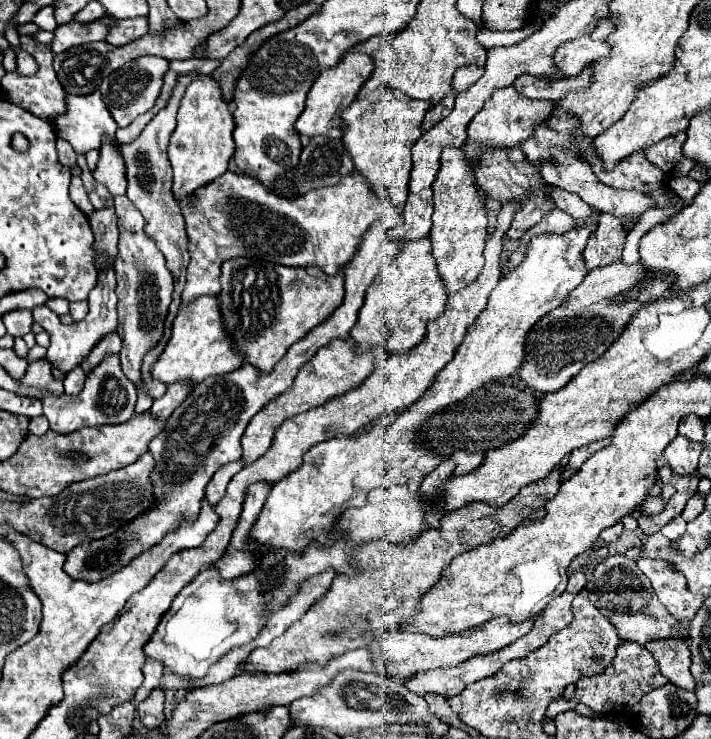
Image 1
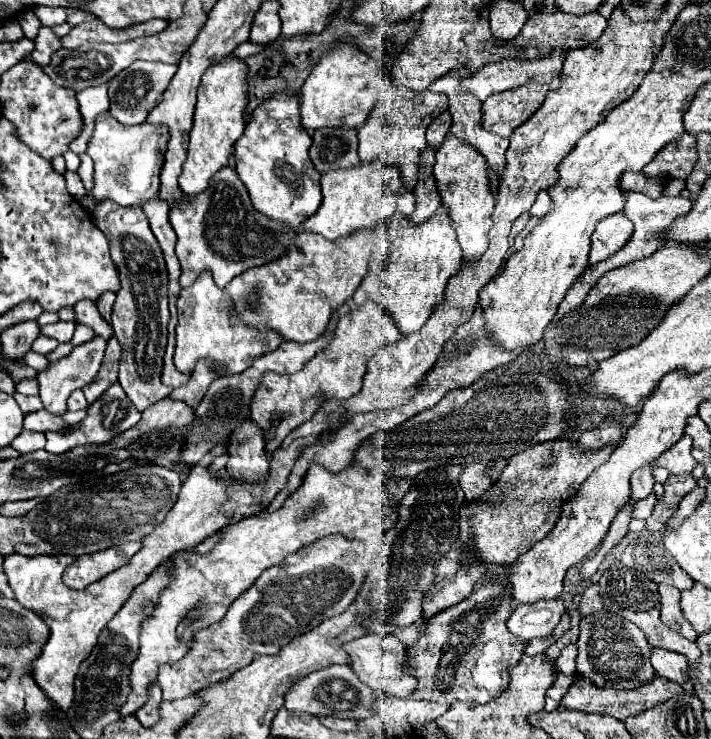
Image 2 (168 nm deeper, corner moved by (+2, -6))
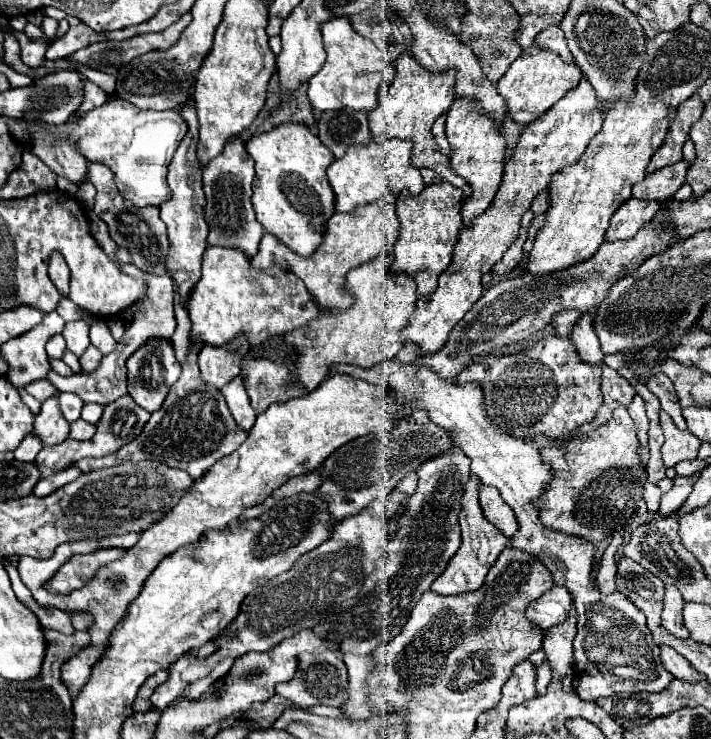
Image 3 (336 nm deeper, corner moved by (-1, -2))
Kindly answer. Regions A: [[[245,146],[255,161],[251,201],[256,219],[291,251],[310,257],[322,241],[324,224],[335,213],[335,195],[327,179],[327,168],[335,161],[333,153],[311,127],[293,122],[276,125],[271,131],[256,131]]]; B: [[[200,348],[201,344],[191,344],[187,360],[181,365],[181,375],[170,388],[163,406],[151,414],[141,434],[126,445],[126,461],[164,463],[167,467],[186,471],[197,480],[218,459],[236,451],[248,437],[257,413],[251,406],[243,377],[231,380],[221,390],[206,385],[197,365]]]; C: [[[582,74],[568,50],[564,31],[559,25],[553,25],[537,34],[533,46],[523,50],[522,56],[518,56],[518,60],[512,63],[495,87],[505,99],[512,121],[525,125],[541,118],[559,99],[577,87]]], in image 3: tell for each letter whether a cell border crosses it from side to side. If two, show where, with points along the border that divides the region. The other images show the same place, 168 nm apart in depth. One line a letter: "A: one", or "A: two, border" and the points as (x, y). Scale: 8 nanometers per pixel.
A: one
B: two, border (221, 390), (233, 421), (238, 427), (247, 432)
C: two, border (533, 46), (552, 50), (566, 63), (574, 64)

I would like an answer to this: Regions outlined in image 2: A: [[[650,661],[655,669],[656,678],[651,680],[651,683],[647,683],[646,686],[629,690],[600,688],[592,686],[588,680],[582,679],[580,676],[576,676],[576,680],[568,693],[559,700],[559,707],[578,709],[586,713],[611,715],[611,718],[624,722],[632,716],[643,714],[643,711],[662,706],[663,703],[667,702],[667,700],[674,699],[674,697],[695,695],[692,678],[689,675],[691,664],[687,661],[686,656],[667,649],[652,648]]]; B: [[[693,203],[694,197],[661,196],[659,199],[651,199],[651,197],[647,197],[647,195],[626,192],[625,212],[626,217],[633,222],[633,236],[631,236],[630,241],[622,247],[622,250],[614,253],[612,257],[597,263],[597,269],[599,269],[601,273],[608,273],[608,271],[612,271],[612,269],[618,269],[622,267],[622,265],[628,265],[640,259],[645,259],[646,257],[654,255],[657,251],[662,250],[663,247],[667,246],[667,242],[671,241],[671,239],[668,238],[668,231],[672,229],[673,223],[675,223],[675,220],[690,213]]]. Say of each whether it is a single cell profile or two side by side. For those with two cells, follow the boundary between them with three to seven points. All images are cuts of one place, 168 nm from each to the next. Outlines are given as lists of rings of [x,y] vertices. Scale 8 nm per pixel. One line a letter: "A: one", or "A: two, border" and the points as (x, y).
A: two, border (656, 676), (663, 676), (668, 680), (677, 682), (685, 690), (693, 692)
B: one

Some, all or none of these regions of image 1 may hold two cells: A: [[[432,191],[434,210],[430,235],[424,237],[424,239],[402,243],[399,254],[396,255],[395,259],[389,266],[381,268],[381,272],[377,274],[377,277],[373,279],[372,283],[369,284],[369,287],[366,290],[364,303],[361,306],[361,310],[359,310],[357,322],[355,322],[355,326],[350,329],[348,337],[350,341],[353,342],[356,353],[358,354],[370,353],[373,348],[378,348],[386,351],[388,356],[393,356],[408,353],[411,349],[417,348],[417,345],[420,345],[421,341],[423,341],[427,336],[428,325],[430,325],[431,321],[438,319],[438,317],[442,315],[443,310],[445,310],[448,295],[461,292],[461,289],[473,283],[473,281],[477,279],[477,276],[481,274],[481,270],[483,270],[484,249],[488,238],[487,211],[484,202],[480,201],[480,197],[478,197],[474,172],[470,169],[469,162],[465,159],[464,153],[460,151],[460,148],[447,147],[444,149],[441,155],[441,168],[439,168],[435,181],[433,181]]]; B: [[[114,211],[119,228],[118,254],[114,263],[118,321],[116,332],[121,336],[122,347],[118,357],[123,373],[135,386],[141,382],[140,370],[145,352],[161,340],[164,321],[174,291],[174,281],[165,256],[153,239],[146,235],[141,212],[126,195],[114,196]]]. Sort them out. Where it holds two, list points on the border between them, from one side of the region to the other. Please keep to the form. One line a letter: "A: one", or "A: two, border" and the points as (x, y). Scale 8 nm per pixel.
A: two, border (428, 235), (432, 259), (437, 275), (443, 285), (444, 293), (447, 296)
B: one

